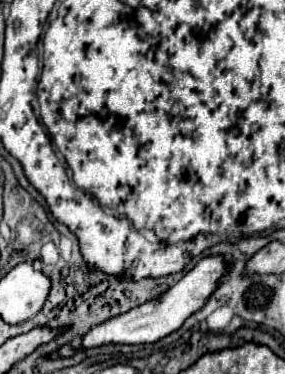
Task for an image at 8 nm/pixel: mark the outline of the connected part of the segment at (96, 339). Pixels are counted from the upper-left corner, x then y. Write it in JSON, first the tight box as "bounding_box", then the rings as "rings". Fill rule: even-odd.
{"bounding_box":[80,256,226,350],"rings":[[[210,256],[210,258],[202,258],[188,274],[184,274],[172,288],[168,288],[164,294],[160,294],[156,300],[148,300],[140,306],[130,308],[124,314],[118,314],[94,328],[90,328],[80,342],[82,350],[88,348],[98,348],[104,344],[148,344],[148,342],[156,342],[168,334],[172,334],[174,330],[178,330],[184,320],[188,316],[192,316],[196,310],[200,310],[208,296],[214,292],[214,288],[218,286],[218,280],[226,274],[226,266],[222,256]]]}

